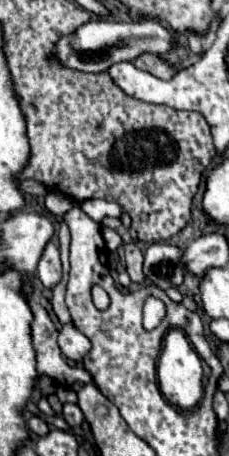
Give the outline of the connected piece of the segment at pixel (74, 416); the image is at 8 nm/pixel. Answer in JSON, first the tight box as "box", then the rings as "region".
{"box":[63,404,83,428],"region":[[[65,404],[65,406],[63,406],[63,418],[65,418],[65,422],[67,422],[71,428],[81,426],[81,422],[83,422],[83,414],[81,414],[81,410],[79,410],[77,404]]]}

